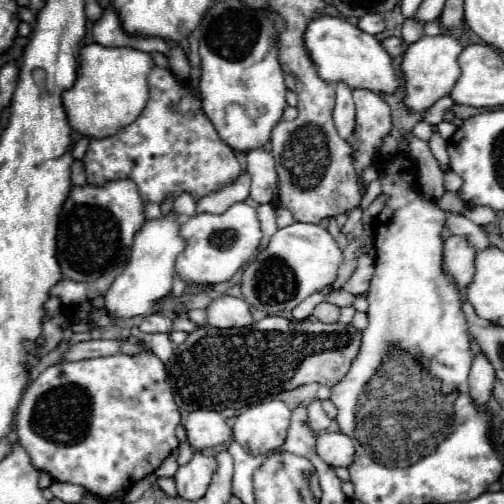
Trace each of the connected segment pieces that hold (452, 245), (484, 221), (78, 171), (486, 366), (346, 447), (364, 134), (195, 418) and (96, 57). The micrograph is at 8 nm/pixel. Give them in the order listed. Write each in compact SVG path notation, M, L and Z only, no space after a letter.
M450 236L444 242L444 270L454 278L458 288L466 288L474 276L474 258L476 248L468 238Z
M472 206L472 208L466 208L463 210L463 215L470 218L472 222L476 222L478 226L488 226L496 218L496 212L492 208L488 208L488 206Z
M76 160L72 164L72 184L74 186L84 186L86 184L86 172L84 172L84 162Z
M478 354L470 370L470 396L476 404L486 404L492 396L494 386L494 368L484 354Z
M322 432L318 434L316 442L318 456L328 464L328 466L350 466L354 462L354 442L350 436L342 432Z
M352 90L356 104L356 126L350 138L354 148L354 168L362 172L374 164L374 152L380 148L382 138L390 132L390 106L382 100L378 92L372 90Z
M194 410L184 420L186 436L192 448L210 450L232 438L232 428L216 410Z
M90 44L82 48L82 62L76 84L62 94L70 126L84 136L104 138L116 134L120 128L132 124L148 102L148 74L154 60L148 52L122 48L104 48Z

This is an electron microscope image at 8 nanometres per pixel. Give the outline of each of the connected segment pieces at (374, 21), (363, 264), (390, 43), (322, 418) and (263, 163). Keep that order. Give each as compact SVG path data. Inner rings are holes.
M366 14L360 18L358 28L368 34L380 34L386 26L384 26L384 18L380 14Z
M362 254L358 260L358 266L354 270L354 274L350 276L350 280L344 284L344 288L348 292L366 292L370 288L370 280L372 280L372 272L374 272L374 260L368 254Z
M386 38L386 40L382 42L382 46L388 50L390 56L400 56L400 54L404 52L404 42L402 42L402 38Z
M314 400L308 406L308 424L316 432L322 432L322 430L326 430L330 426L330 418L324 414L324 408L322 408L322 402L320 400Z
M258 148L246 154L246 170L252 176L252 188L250 196L258 204L272 202L274 190L276 190L276 160L272 158L272 152L266 148Z

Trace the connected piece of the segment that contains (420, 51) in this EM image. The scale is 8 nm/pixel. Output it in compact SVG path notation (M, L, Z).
M438 34L438 36L422 36L418 42L410 44L404 60L402 60L402 72L406 76L404 80L404 106L408 106L414 112L424 112L428 110L438 98L450 94L452 86L456 84L460 76L460 66L458 66L458 56L464 48L464 42L450 34Z

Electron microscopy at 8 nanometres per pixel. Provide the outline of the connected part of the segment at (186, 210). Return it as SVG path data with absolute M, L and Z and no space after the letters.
M188 192L180 194L176 198L176 202L174 202L174 210L180 212L180 214L184 214L184 216L192 216L196 212L196 200L194 200L194 196L188 194Z

